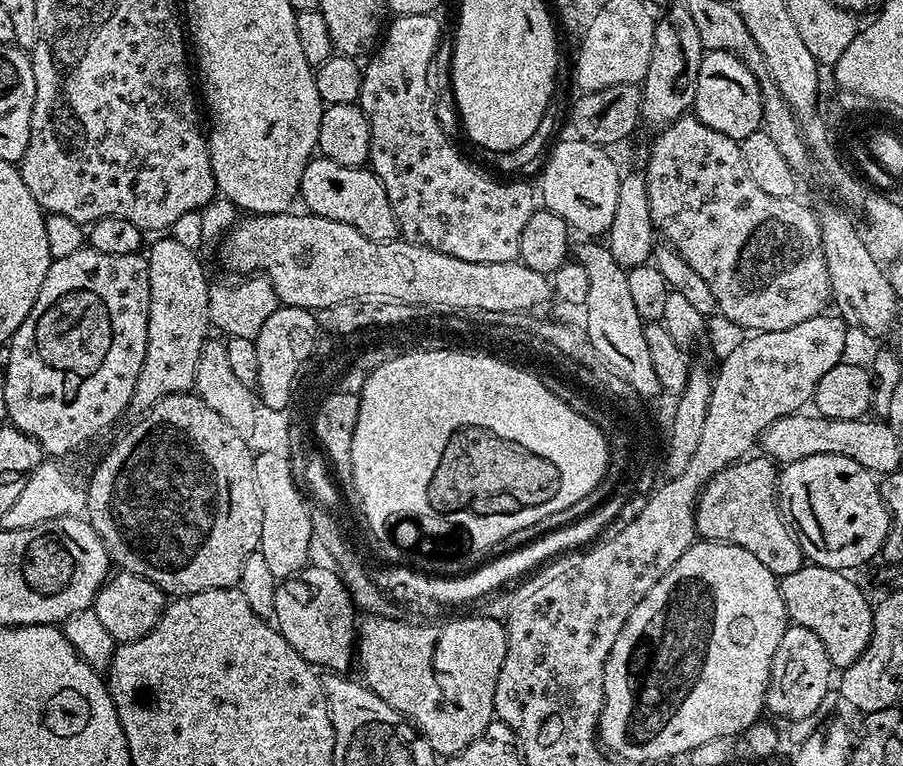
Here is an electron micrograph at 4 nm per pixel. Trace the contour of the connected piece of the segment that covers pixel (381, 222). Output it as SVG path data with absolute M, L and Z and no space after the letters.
M309 160L306 170L302 170L299 199L302 204L304 200L308 207L305 209L311 215L330 218L334 222L346 222L346 226L354 226L354 230L366 234L366 238L371 240L395 240L400 231L382 182L375 172L364 166L347 168L333 160Z

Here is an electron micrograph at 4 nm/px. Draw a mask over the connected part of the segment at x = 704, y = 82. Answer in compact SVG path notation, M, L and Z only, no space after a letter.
M726 50L705 51L702 66L698 70L694 114L703 124L710 126L710 130L718 130L718 134L726 134L738 141L761 131L760 87L746 62L742 62L734 53Z

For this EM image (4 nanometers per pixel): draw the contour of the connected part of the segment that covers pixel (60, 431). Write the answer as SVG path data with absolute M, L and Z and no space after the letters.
M90 247L79 248L74 254L69 254L67 258L58 258L53 260L50 267L46 270L46 278L42 278L42 290L38 290L38 298L34 298L34 306L30 306L30 314L26 314L26 318L22 322L22 326L18 326L18 330L13 334L10 343L7 345L8 363L3 369L4 384L2 390L6 394L6 410L8 411L7 419L10 421L11 427L17 428L22 434L26 434L30 438L34 438L42 446L45 457L58 458L54 456L68 456L71 452L79 450L83 444L88 444L95 438L99 432L104 432L127 408L132 404L132 396L136 392L136 383L140 377L140 371L144 365L146 358L146 338L148 337L148 315L150 314L150 274L148 273L148 262L143 255L140 254L102 254L98 250Z

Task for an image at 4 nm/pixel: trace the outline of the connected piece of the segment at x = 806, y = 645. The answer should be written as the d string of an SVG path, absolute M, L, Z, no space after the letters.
M789 623L788 629L782 634L782 642L778 642L778 650L774 650L774 662L772 663L772 669L770 670L770 682L768 683L768 689L764 695L765 709L770 713L773 712L776 716L781 716L784 720L804 720L807 716L812 716L820 707L824 704L824 699L828 696L828 683L834 680L834 669L830 658L826 654L826 646L822 646L822 638L818 638L818 634L814 634L814 630L806 630L806 626L798 626L794 623Z

